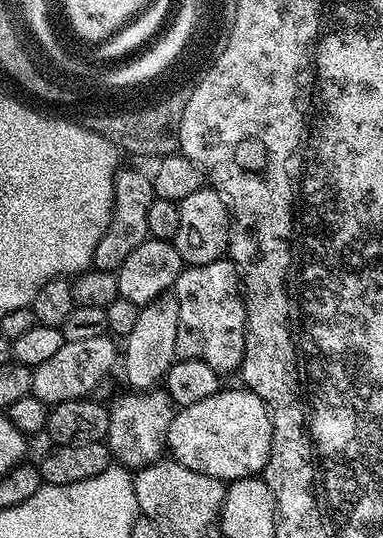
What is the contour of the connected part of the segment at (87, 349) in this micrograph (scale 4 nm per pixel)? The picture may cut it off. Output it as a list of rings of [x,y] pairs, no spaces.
[[[109,336],[100,339],[84,339],[80,343],[72,343],[71,341],[63,341],[60,351],[56,351],[56,355],[52,355],[52,359],[33,366],[32,383],[30,384],[30,392],[33,397],[40,399],[48,407],[53,407],[64,403],[65,401],[80,401],[91,396],[90,393],[106,376],[110,373],[114,361],[116,365],[116,353],[114,357],[115,342]]]

